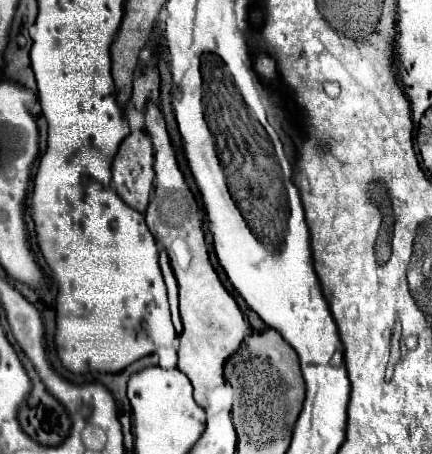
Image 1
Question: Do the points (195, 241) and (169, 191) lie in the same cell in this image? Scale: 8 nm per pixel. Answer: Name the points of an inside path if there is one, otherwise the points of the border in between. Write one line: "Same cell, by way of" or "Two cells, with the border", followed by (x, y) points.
Same cell, by way of (185, 216)

